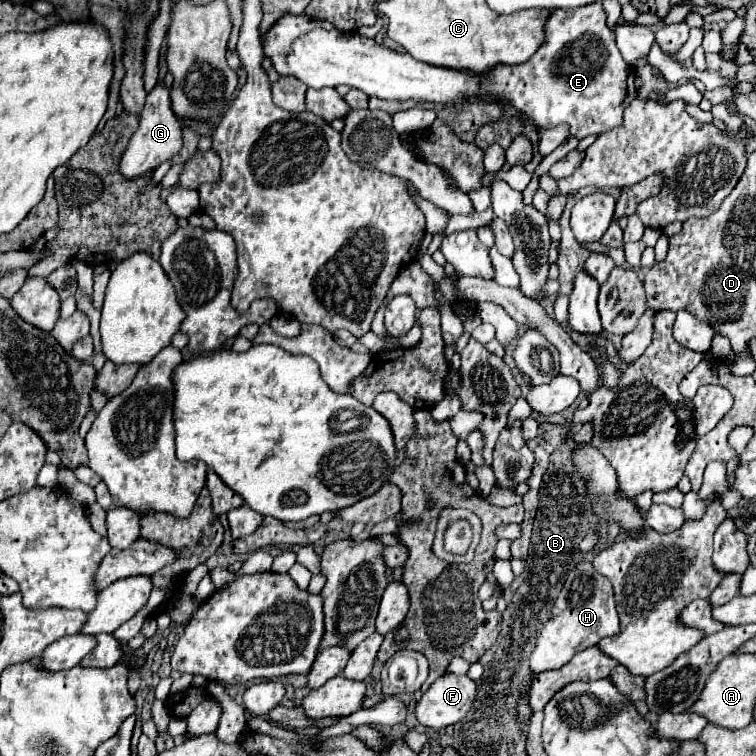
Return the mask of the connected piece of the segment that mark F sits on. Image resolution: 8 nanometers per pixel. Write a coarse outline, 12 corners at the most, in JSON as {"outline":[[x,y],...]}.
{"outline":[[467,674],[441,676],[417,702],[433,730],[457,724],[477,702]]}

